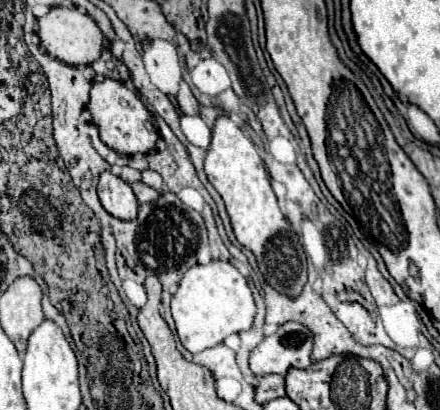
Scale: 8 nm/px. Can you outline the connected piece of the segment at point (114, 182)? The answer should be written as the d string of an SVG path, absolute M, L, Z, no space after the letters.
M109 170L99 178L99 200L103 208L119 220L135 220L139 202L127 182L113 176Z

